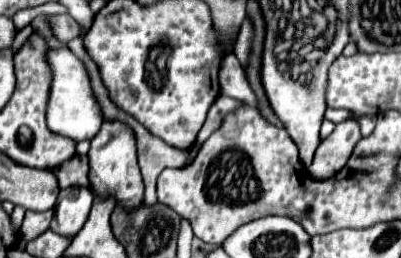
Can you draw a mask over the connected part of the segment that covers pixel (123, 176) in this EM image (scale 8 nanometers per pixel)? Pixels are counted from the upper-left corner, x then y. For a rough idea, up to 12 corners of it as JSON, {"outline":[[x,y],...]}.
{"outline":[[104,121],[88,151],[90,189],[144,199],[130,125]]}

